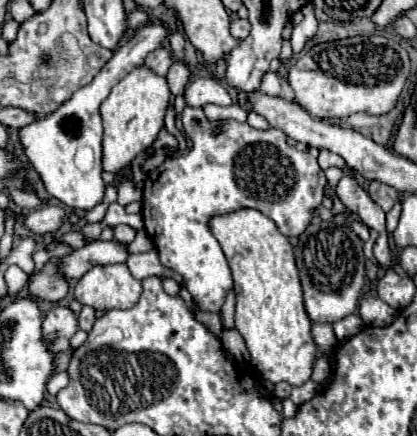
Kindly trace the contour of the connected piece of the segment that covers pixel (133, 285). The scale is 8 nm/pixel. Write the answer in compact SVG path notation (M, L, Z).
M126 264L94 266L84 274L74 288L74 296L80 304L88 304L94 310L132 308L142 294L142 284L132 278Z

